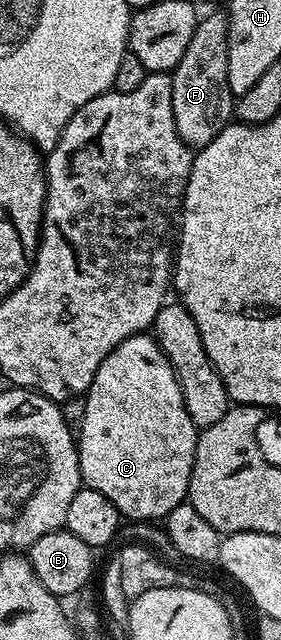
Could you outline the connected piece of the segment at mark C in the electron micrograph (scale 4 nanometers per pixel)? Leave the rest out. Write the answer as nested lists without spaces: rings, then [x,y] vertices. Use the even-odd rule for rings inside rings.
[[[143,332],[126,338],[112,352],[108,352],[108,356],[104,356],[104,364],[100,364],[100,368],[96,368],[96,376],[92,380],[90,389],[84,395],[85,402],[86,407],[82,410],[82,427],[79,430],[77,427],[76,430],[78,463],[80,464],[85,489],[100,492],[100,496],[108,496],[108,500],[112,500],[112,504],[118,509],[119,515],[123,519],[158,518],[158,520],[162,520],[165,519],[168,512],[172,512],[172,508],[183,505],[190,493],[192,464],[194,463],[194,453],[196,452],[200,430],[199,427],[194,425],[192,416],[188,416],[188,408],[184,404],[184,396],[178,383],[178,377],[172,368],[172,364],[158,347],[158,341],[149,333]]]

